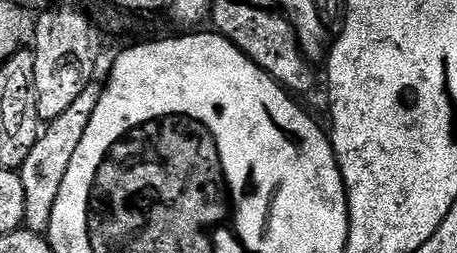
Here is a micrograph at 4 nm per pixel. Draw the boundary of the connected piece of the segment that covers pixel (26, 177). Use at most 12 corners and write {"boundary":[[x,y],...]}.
{"boundary":[[93,83],[46,122],[18,170],[24,226],[46,234],[73,151],[95,117]]}

